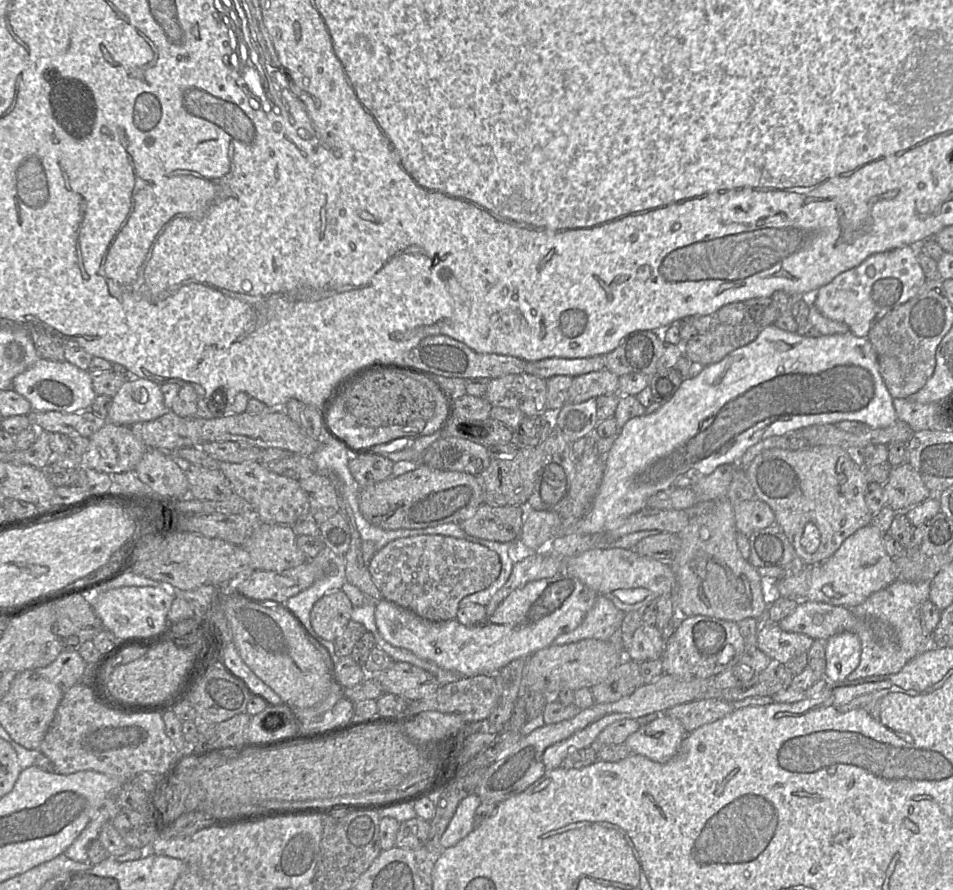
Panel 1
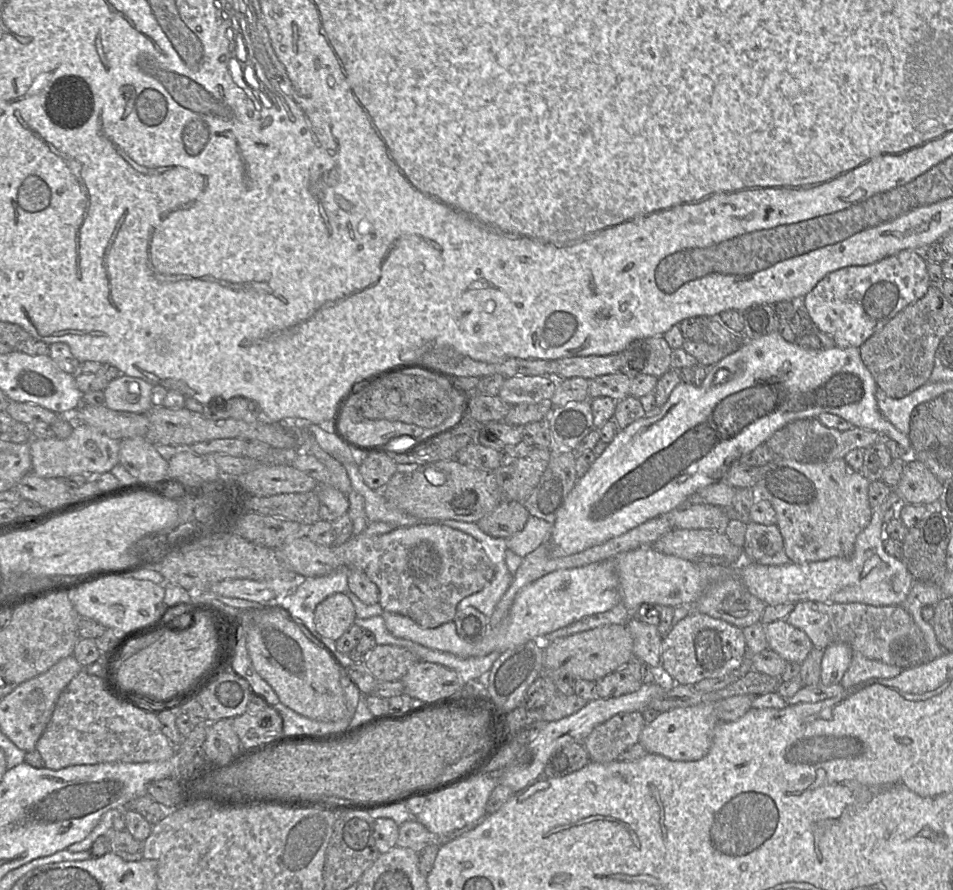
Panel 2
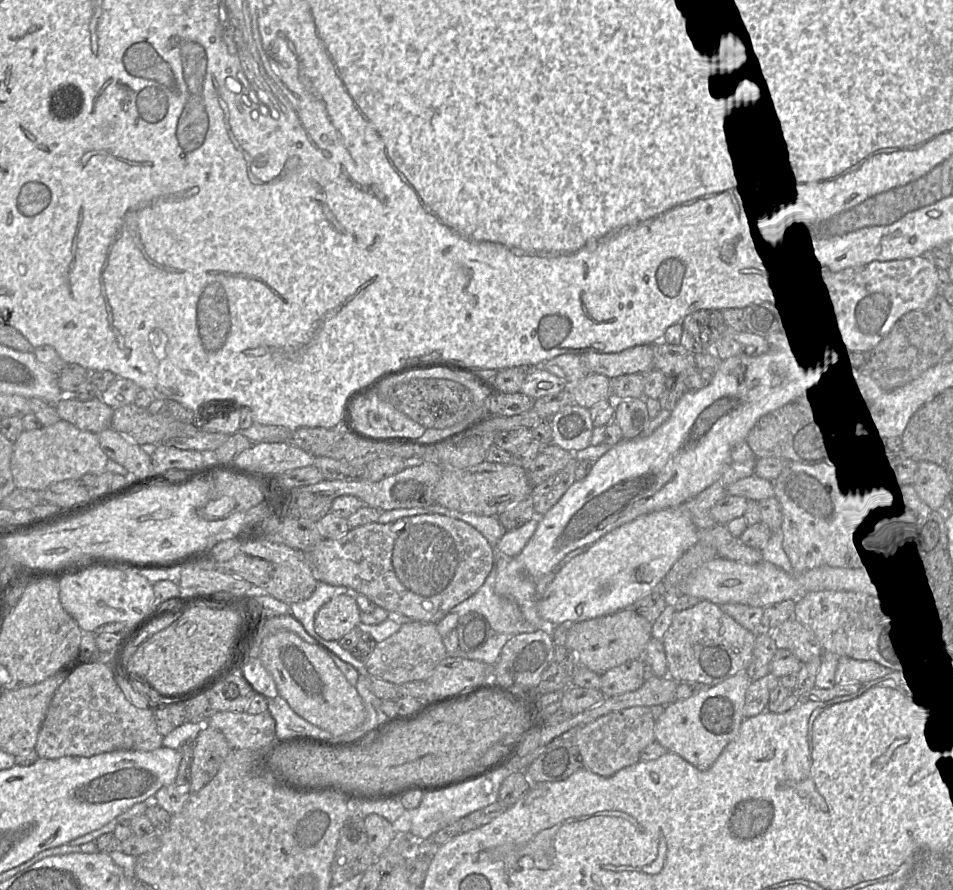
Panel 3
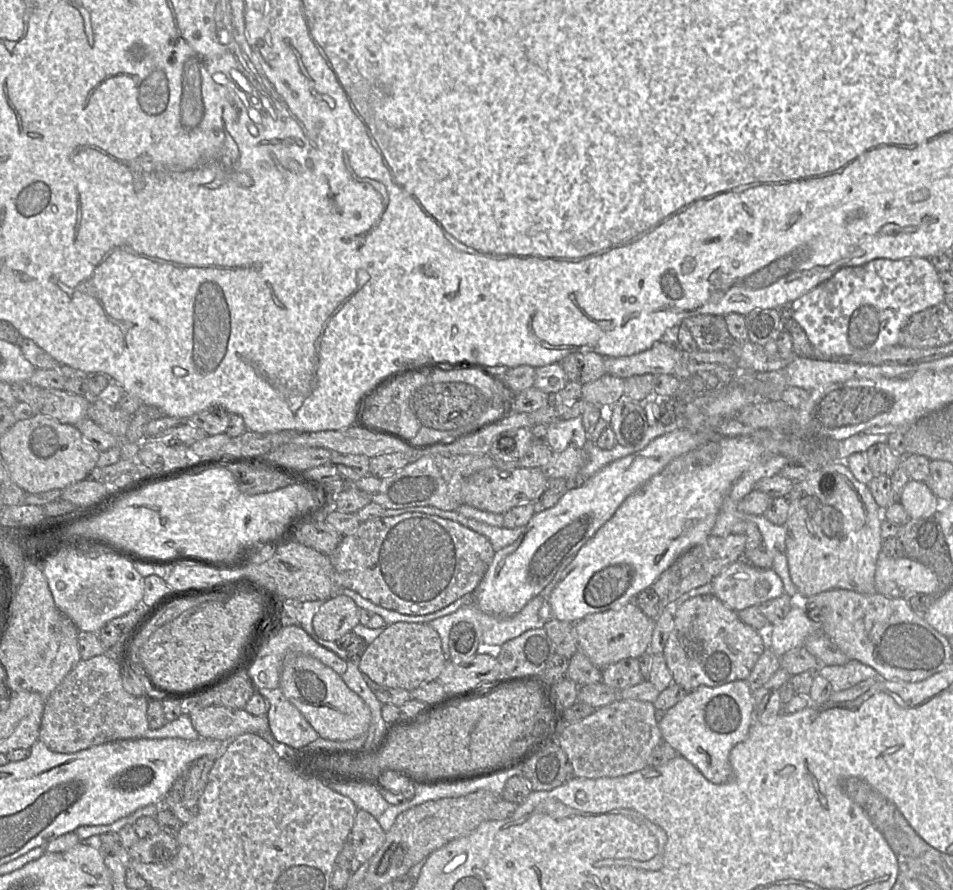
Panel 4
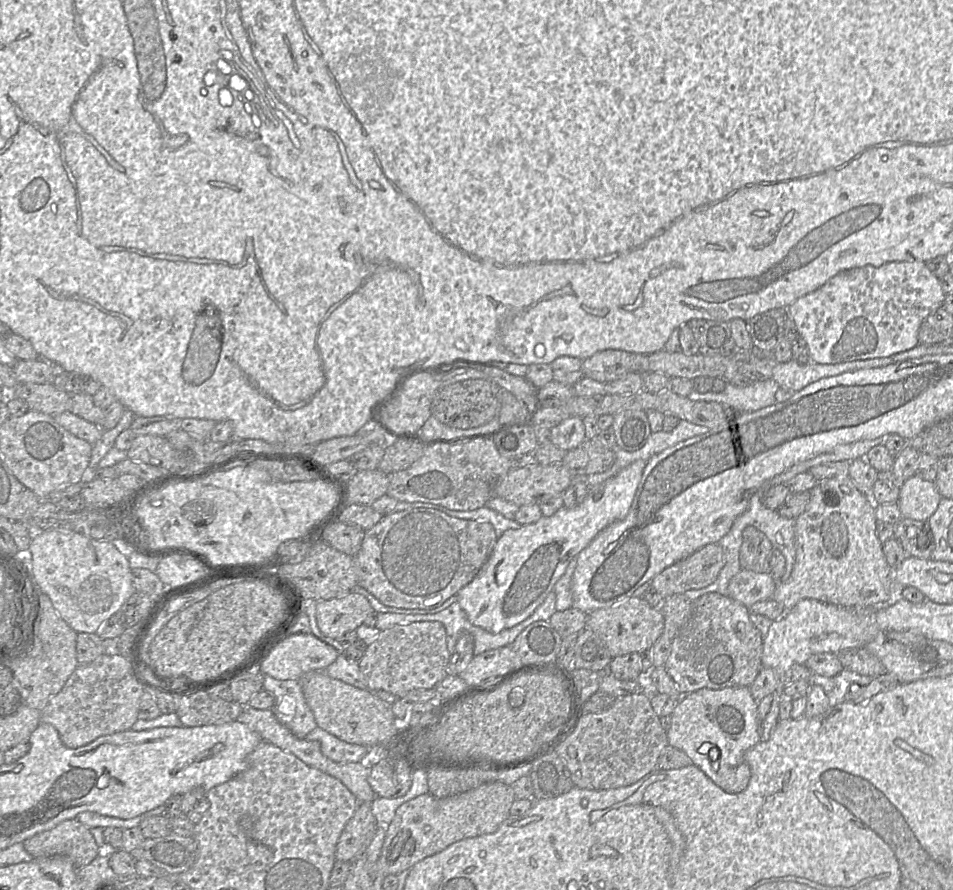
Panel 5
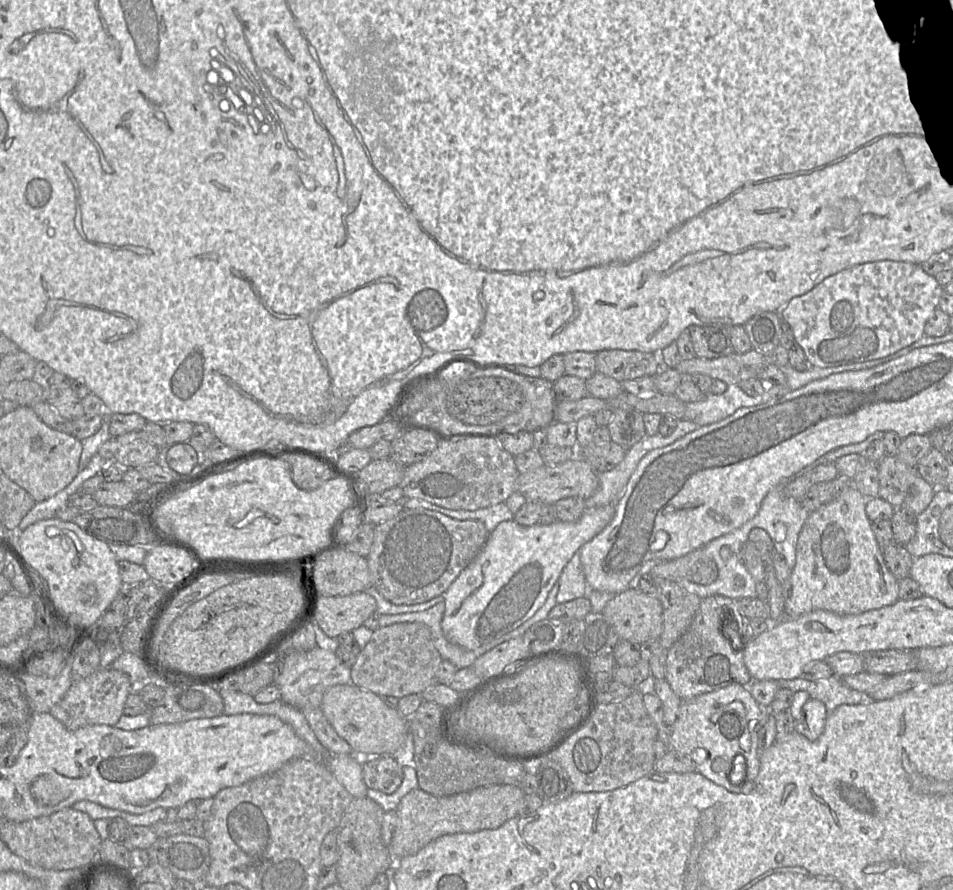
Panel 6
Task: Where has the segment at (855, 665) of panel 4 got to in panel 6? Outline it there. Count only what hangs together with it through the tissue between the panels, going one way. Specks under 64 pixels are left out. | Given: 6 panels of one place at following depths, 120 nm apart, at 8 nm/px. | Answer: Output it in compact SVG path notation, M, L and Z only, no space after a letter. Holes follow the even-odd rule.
M834 674L828 678L812 681L799 677L776 682L779 688L789 689L793 693L806 691L811 699L819 700L825 704L828 715L840 705L859 704L866 697L865 693L851 689L844 684L841 677Z

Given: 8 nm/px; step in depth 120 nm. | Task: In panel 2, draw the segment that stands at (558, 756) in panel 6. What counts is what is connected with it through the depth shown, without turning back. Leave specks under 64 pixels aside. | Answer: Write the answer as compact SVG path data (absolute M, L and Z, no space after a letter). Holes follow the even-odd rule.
M639 711L619 713L597 725L583 740L590 761L608 763L618 760L626 748L639 743L645 725Z

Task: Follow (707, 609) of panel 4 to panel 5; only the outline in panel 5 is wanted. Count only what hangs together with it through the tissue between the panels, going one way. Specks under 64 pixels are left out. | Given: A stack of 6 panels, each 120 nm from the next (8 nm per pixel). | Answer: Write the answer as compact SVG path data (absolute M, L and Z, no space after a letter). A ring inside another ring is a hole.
M707 593L693 602L693 612L688 623L672 640L665 670L673 679L680 697L707 688L719 690L727 687L749 687L762 668L763 636L750 620L750 610L729 596Z

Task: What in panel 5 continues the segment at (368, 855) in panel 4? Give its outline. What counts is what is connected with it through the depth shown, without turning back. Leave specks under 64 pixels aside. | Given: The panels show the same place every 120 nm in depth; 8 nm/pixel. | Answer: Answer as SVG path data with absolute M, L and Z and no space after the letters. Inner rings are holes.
M359 802L337 842L336 860L352 862L359 855L364 855L376 829L377 820L371 810L371 802Z

